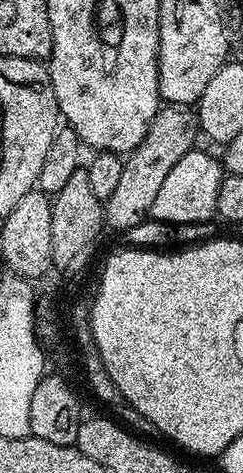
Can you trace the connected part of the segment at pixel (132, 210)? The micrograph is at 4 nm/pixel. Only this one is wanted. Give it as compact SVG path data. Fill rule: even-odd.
M166 104L158 109L144 140L140 140L131 154L125 155L118 186L104 203L105 225L114 230L134 230L142 221L147 221L168 172L172 172L180 156L195 149L199 138L198 115L191 107Z

